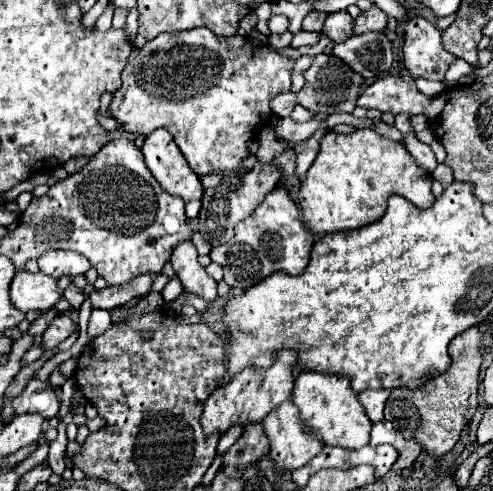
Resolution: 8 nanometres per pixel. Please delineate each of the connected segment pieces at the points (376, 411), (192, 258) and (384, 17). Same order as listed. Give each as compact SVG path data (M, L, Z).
M364 390L358 394L358 400L372 422L378 422L384 418L384 404L388 396L390 396L390 390Z
M192 240L182 242L172 252L172 260L176 276L182 280L184 290L204 296L208 300L216 298L216 280L206 272L204 266L198 262L198 250L192 244Z
M376 4L362 12L356 20L354 20L354 26L356 26L356 32L358 34L364 34L364 32L370 32L370 30L384 30L388 24L388 14L384 10L380 10Z

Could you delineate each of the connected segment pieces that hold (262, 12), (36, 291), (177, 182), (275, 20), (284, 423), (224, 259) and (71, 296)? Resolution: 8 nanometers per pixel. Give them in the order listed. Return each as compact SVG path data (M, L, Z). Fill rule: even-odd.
M262 2L258 8L256 8L256 14L258 14L258 26L256 30L264 36L268 36L268 28L266 28L266 22L268 22L268 16L270 16L270 2Z
M22 270L12 280L10 298L18 310L30 312L50 310L58 300L62 300L62 294L58 290L58 278L44 272L32 274L28 270Z
M158 128L154 130L152 134L146 136L144 140L144 146L142 146L142 154L144 154L144 160L150 168L150 172L154 174L154 178L158 180L158 184L174 194L174 196L180 196L186 200L186 216L188 218L196 218L198 212L200 212L200 202L202 202L202 194L204 194L204 188L200 184L200 178L190 172L190 166L186 164L186 158L178 152L178 146L174 144L174 138L172 134L166 130L166 128Z
M270 16L270 32L272 34L284 34L288 30L288 18L286 16Z
M292 400L278 404L262 424L270 440L270 456L278 470L296 470L324 448L320 438L306 432L302 416Z
M278 184L248 218L236 224L234 238L230 242L212 248L210 258L224 268L224 280L228 286L246 290L278 270L292 276L302 274L310 260L312 246L314 234L304 226L302 214L288 190Z
M72 284L72 286L68 286L68 288L64 290L64 298L72 304L72 308L74 308L74 310L78 310L78 308L80 308L80 304L84 302L84 292Z

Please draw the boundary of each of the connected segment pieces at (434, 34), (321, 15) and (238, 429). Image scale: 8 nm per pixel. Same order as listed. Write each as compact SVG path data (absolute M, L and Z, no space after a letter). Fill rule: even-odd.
M414 16L406 22L404 34L404 66L410 74L426 80L442 82L446 70L456 60L442 48L440 30L422 16Z
M310 12L302 22L302 30L322 30L326 16L326 12Z
M234 424L234 426L230 426L224 434L222 434L222 438L220 438L220 444L218 444L218 454L224 454L238 438L240 438L240 434L242 434L242 426L240 424Z

